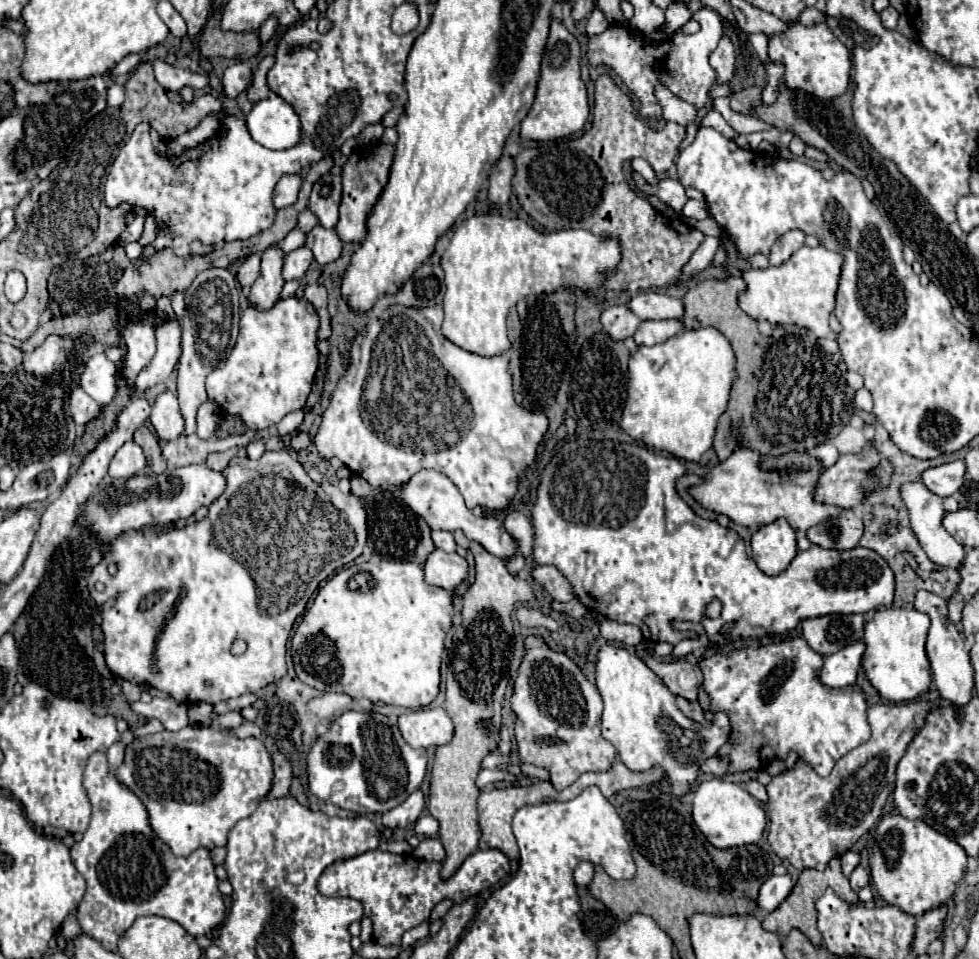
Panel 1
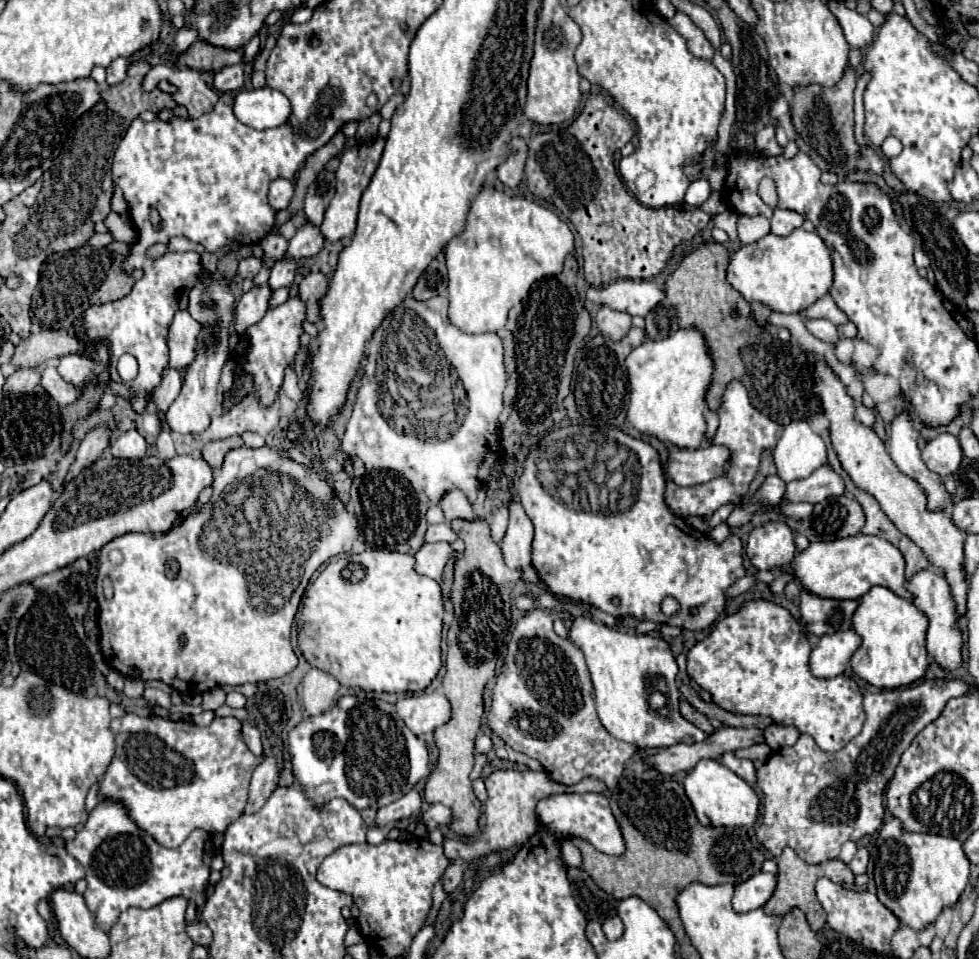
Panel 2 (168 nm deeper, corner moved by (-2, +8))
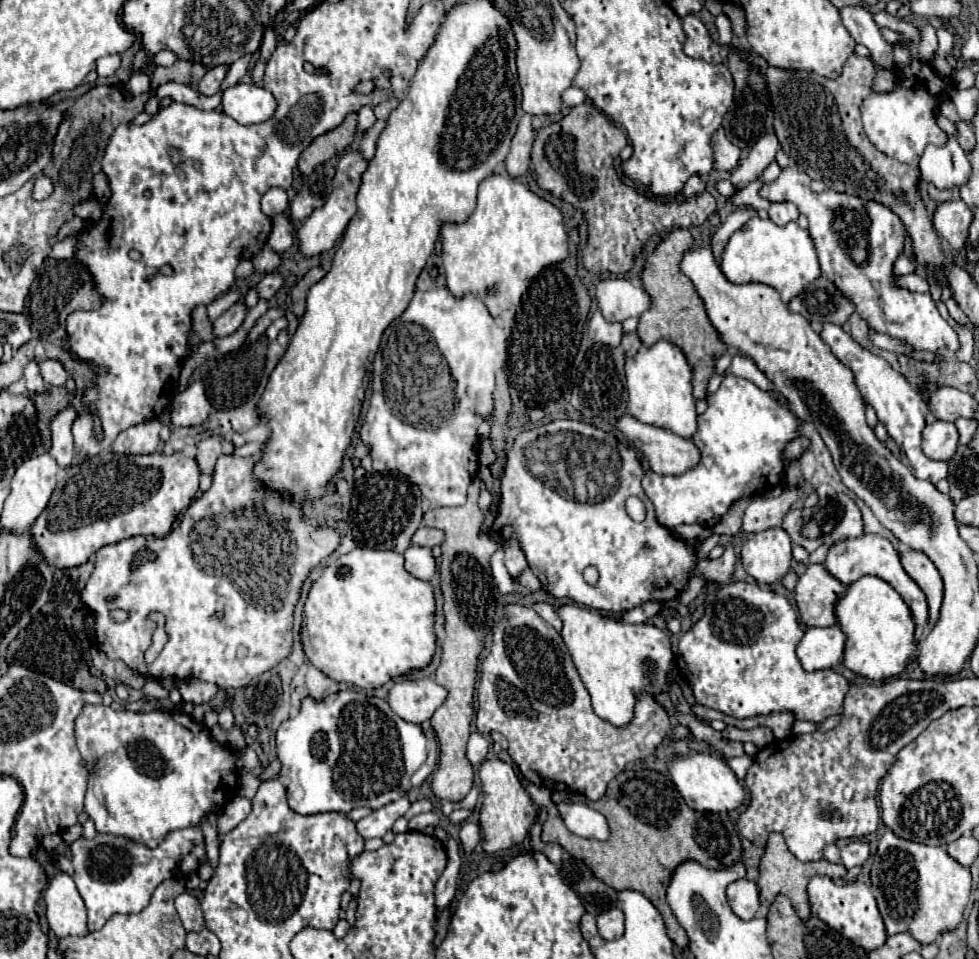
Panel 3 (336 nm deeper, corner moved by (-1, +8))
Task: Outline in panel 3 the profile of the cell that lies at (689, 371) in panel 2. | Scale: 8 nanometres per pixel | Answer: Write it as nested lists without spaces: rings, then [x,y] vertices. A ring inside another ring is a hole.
[[[659,340],[645,350],[645,346],[625,362],[627,374],[627,410],[633,418],[643,424],[659,426],[679,434],[681,438],[691,438],[697,432],[697,412],[693,398],[693,370],[687,362],[683,350],[669,340]]]

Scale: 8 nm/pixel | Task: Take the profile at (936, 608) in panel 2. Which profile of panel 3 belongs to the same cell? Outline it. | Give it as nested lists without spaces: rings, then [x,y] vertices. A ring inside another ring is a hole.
[[[901,552],[901,564],[905,572],[915,580],[915,584],[925,592],[929,604],[929,626],[933,628],[939,620],[939,610],[943,602],[943,580],[935,564],[923,552]]]

